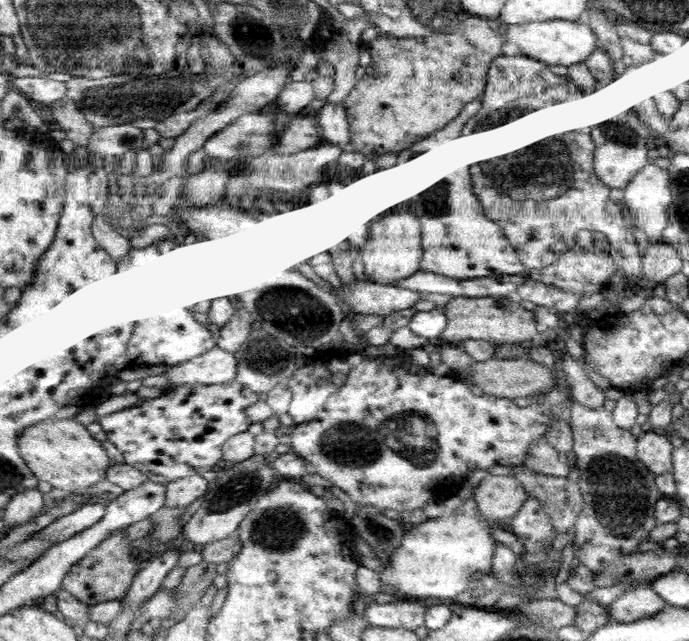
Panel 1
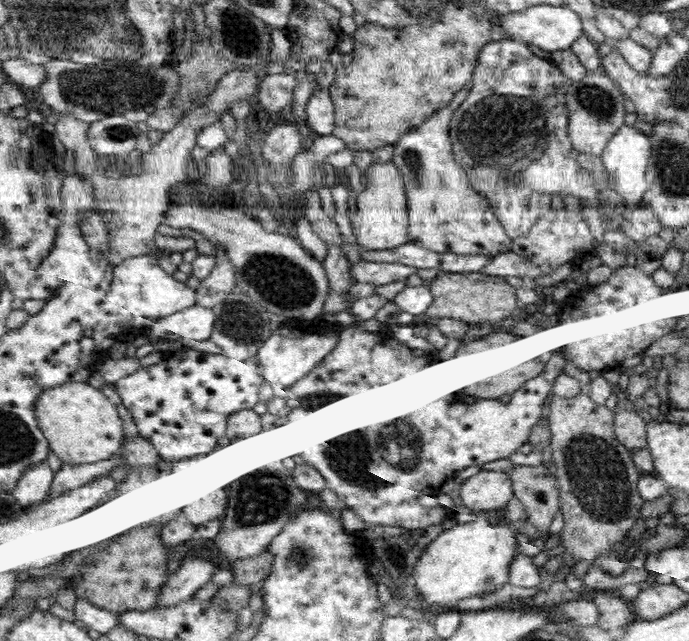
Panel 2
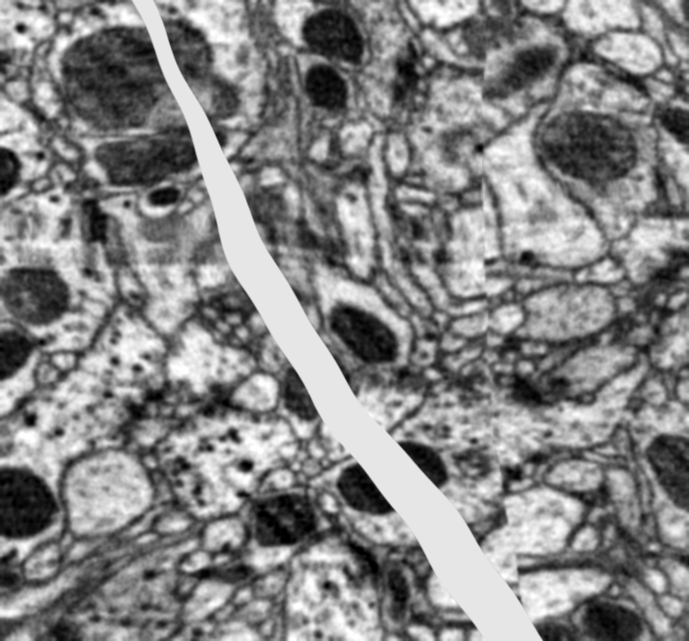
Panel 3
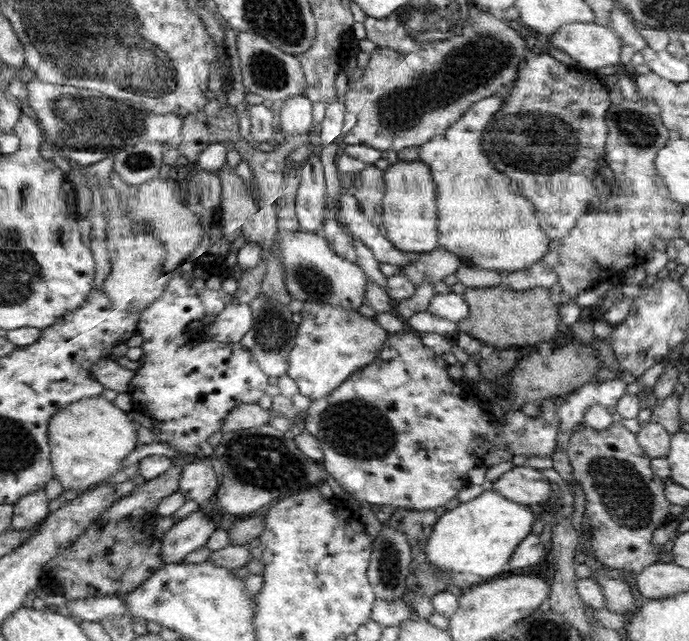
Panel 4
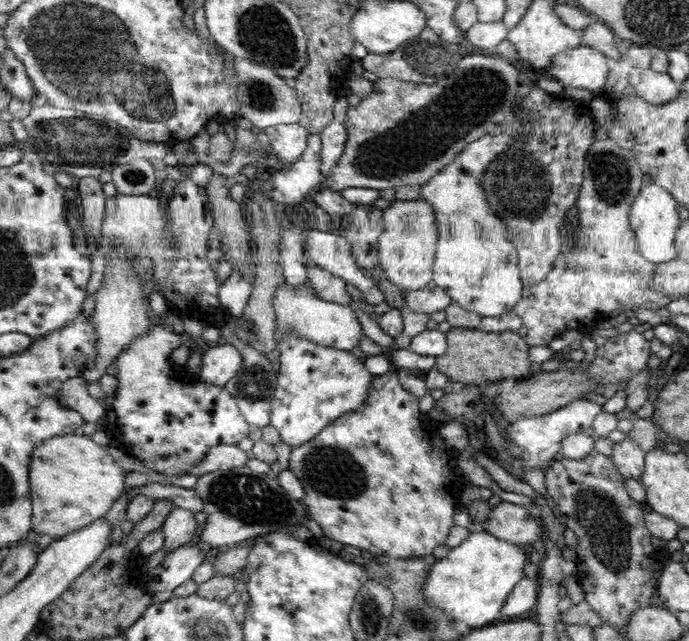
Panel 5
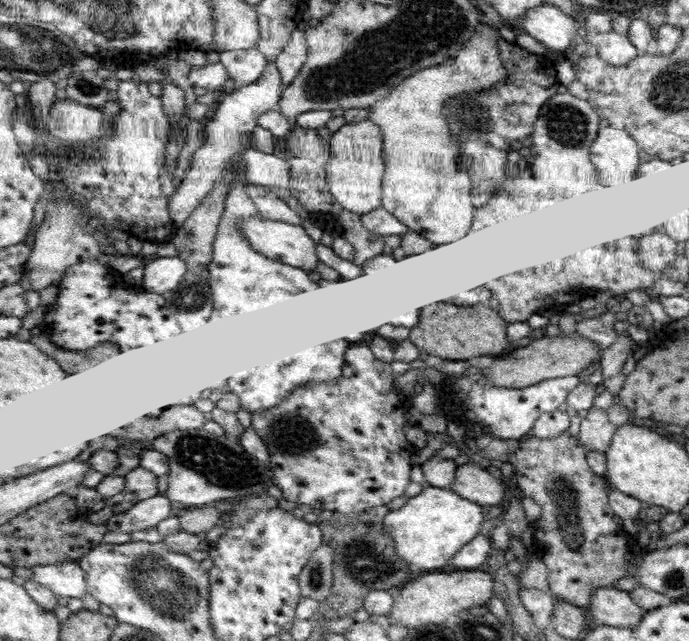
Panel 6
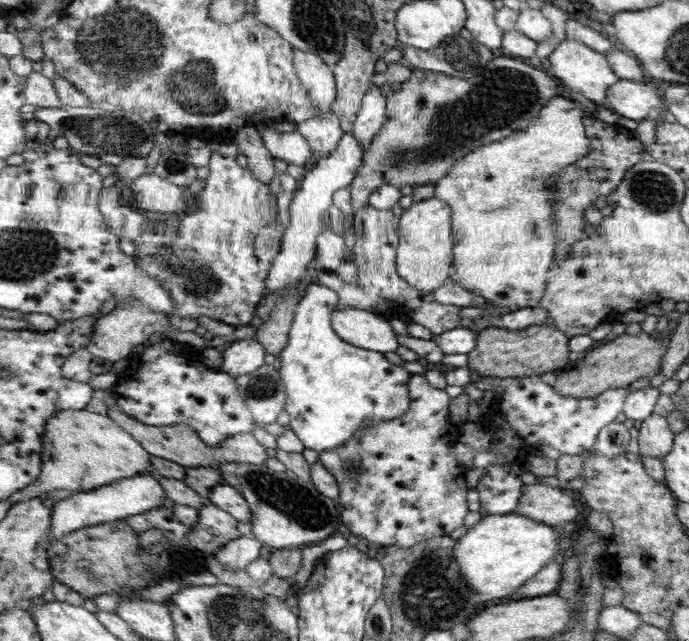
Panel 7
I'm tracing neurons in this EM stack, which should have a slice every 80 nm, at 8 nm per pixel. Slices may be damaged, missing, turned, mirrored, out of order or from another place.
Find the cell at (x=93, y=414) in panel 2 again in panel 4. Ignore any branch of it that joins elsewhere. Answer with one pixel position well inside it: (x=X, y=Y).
(x=90, y=440)

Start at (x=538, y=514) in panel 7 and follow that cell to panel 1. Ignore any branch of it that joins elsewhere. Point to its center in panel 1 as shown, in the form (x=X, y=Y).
(x=499, y=496)

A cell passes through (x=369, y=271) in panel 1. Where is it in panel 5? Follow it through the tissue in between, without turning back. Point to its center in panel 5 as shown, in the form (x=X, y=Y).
(x=409, y=251)

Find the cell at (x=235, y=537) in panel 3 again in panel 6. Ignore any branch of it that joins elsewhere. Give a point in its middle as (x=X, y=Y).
(x=141, y=485)

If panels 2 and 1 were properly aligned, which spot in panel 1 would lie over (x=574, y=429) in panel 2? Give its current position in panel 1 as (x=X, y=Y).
(x=598, y=447)

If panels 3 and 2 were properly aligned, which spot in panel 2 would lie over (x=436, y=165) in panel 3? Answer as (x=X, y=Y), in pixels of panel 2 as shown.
(x=357, y=118)

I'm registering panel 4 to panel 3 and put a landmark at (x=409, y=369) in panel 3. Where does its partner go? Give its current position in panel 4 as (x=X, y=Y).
(x=355, y=315)

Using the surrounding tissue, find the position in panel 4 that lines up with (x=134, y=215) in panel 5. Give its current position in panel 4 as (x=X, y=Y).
(x=141, y=202)

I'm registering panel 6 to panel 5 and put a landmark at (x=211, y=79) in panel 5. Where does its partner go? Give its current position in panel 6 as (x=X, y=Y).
(x=173, y=0)

